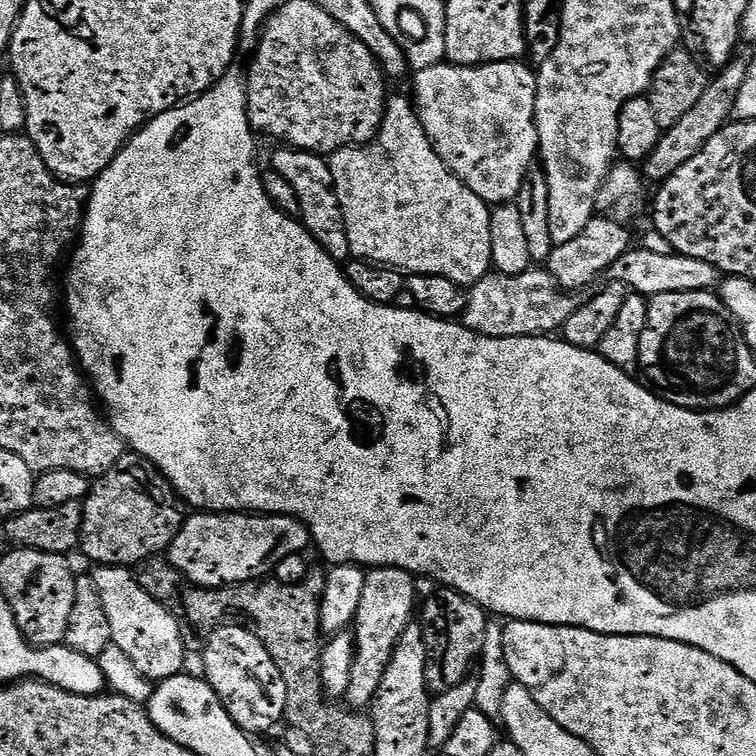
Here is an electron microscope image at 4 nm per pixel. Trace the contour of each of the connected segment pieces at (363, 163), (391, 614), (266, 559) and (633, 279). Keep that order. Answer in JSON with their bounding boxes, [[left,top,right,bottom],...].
[[328,95,493,286],[346,568,418,709],[166,511,313,588],[608,247,722,298]]

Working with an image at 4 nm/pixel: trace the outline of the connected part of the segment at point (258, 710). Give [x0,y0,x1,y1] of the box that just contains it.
[204,622,288,734]

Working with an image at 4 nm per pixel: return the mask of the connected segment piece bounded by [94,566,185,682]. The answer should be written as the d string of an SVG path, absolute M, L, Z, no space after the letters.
M100 566L95 569L94 583L104 602L106 616L110 618L112 643L120 648L134 662L134 666L147 680L159 682L181 675L184 668L184 632L181 621L175 611L169 610L154 599L140 584L135 575L131 576L124 566Z

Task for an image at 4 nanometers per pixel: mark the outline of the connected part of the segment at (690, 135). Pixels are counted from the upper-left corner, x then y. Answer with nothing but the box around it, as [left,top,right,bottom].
[642,60,748,184]

